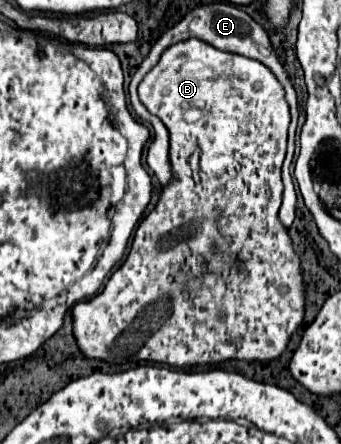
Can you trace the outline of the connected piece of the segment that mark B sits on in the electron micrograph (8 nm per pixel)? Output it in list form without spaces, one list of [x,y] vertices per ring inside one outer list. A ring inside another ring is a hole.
[[[193,38],[177,42],[163,52],[159,64],[139,84],[139,98],[169,130],[171,180],[163,186],[153,212],[139,224],[129,256],[121,268],[111,274],[101,292],[73,306],[73,336],[77,348],[83,356],[109,364],[123,364],[125,358],[127,362],[163,362],[175,368],[225,360],[269,362],[279,358],[305,314],[300,259],[293,250],[287,228],[279,220],[283,194],[281,164],[285,160],[289,128],[289,104],[283,86],[265,64],[239,54],[221,52]],[[223,252],[229,252],[243,268],[231,272],[231,264],[225,270],[221,262]],[[199,254],[207,256],[209,270],[203,276],[193,274],[185,286],[187,292],[183,292],[175,286],[175,270],[181,270],[185,262],[191,270],[199,270]]]

